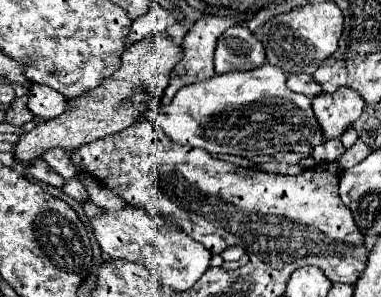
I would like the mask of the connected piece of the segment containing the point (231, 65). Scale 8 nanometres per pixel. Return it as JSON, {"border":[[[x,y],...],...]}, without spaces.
{"border":[[[233,25],[219,37],[215,51],[215,73],[251,71],[263,63],[265,49],[245,25]]]}

